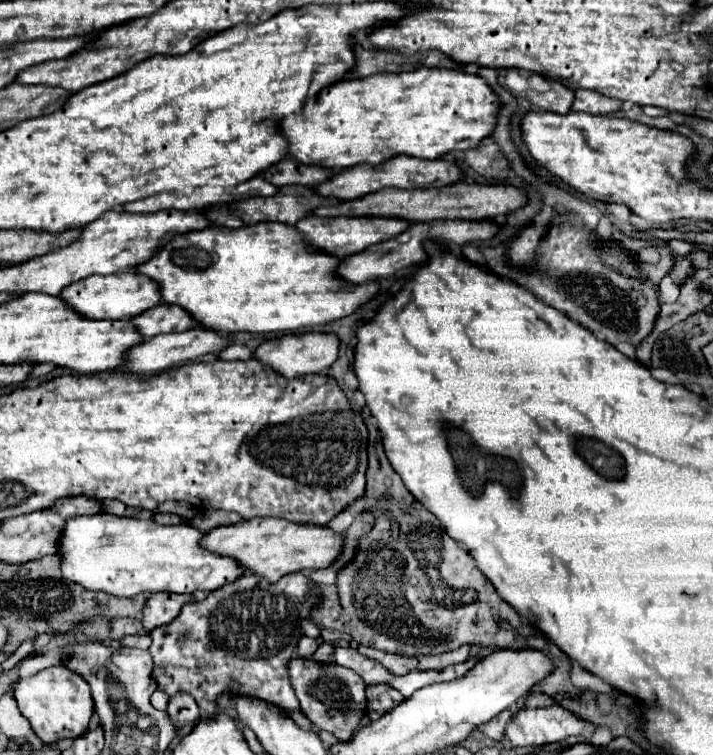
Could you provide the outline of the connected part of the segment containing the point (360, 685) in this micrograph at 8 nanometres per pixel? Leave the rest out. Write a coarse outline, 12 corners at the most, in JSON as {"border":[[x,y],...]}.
{"border":[[290,661],[302,713],[350,739],[366,715],[356,671]]}

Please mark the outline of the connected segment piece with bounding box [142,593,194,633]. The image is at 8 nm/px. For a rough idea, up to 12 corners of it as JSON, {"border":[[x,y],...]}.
{"border":[[152,595],[142,617],[146,633],[172,623],[192,595]]}

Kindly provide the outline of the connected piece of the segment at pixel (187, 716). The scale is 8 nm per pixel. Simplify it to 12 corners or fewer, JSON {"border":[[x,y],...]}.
{"border":[[172,695],[168,713],[178,727],[200,715],[194,697]]}

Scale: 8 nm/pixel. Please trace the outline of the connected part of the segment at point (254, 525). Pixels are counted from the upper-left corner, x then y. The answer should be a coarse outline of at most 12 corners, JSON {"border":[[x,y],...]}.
{"border":[[278,517],[208,531],[202,545],[278,581],[330,567],[340,533]]}

